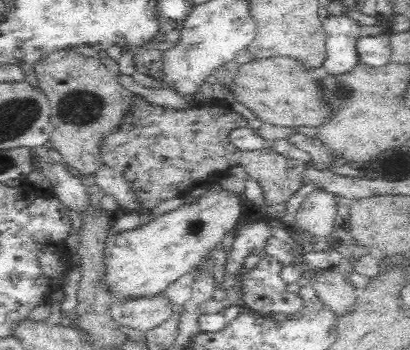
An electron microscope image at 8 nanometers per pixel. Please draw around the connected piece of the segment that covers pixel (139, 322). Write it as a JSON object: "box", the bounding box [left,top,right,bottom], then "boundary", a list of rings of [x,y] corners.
{"box":[111,296,173,333],"boundary":[[[161,296],[153,299],[112,304],[111,316],[118,327],[148,333],[160,327],[173,314],[173,309]]]}

